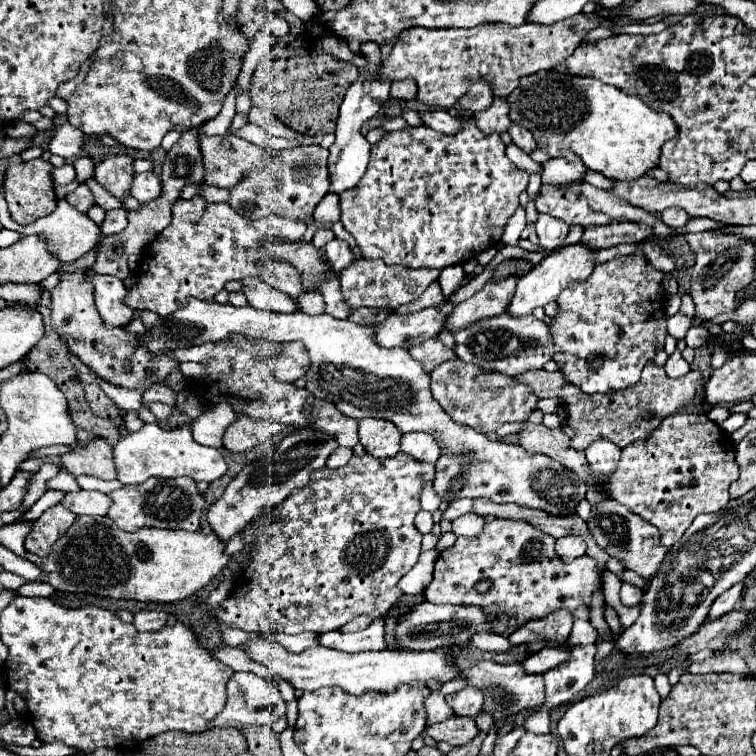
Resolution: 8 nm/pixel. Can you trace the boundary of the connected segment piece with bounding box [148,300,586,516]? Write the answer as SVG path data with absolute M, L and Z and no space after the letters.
M190 300L186 308L160 318L152 326L152 332L148 332L148 348L158 352L164 348L176 350L204 342L220 342L232 332L274 342L300 340L312 362L304 376L306 392L336 404L336 408L350 418L384 418L394 422L404 434L426 432L434 436L442 450L436 462L434 488L444 502L464 496L490 498L498 504L514 502L518 506L538 508L552 516L574 516L578 502L584 500L586 484L560 462L544 454L524 452L518 444L490 440L474 428L454 422L432 398L430 376L422 370L422 364L404 348L378 348L372 340L370 326L336 320L328 314L280 314L256 310L252 306L236 308L232 304L218 304L212 300Z

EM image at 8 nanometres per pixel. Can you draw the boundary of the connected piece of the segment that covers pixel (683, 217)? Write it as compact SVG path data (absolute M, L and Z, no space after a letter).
M674 206L674 208L668 208L668 210L660 212L660 218L664 220L664 224L668 224L672 228L682 228L690 216L682 208Z

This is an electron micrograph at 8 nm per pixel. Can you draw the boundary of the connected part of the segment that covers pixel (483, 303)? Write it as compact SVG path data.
M510 276L508 280L500 280L500 284L486 284L480 292L458 304L446 316L442 332L454 334L458 330L472 326L478 320L502 314L508 306L508 300L512 298L512 288L516 286L516 280L516 276Z

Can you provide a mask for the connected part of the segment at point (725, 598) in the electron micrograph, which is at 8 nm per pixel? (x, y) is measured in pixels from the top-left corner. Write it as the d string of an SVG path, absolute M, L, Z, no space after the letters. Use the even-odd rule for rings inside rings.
M736 584L732 588L728 588L724 594L720 594L712 606L710 606L710 612L708 612L708 618L714 620L714 618L720 618L722 614L730 612L736 608L736 604L740 602L740 596L742 596L742 590L744 590L744 584Z

